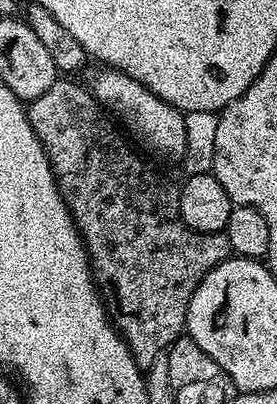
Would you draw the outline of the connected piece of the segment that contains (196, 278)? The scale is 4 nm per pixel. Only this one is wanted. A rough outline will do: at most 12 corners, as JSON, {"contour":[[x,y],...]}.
{"contour":[[94,95],[29,103],[136,364],[183,337],[231,257]]}

